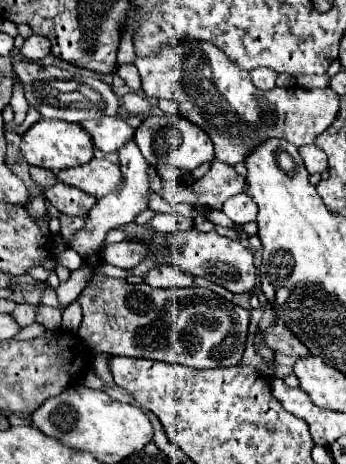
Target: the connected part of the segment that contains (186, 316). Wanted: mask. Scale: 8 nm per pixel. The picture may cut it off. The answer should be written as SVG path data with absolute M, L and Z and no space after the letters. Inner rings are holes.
M94 273L78 295L78 303L84 315L78 337L96 353L144 357L194 369L232 367L240 363L244 353L248 309L204 287L156 289Z

